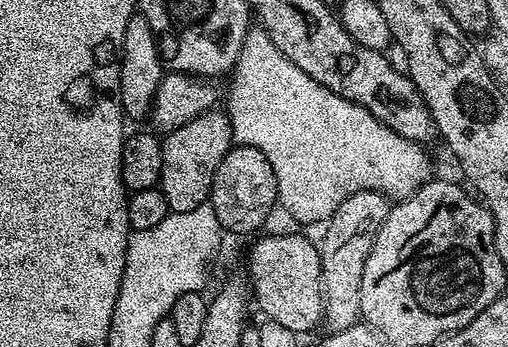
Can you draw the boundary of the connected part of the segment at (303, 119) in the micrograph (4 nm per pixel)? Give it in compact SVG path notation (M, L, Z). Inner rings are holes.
M262 27L248 32L235 61L233 76L229 116L234 144L257 147L269 159L269 167L273 167L277 179L278 204L289 212L300 209L311 217L329 219L345 199L362 189L383 193L388 199L406 199L432 176L431 161L420 142L405 139L379 122L365 107L329 91L317 79L309 79L301 67L277 51Z

